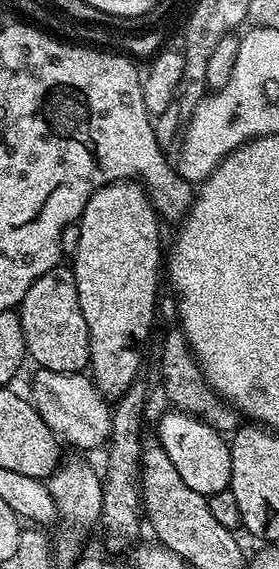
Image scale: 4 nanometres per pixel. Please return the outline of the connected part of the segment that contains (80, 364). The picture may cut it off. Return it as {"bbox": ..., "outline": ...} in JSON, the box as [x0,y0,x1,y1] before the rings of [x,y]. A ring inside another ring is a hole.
{"bbox":[16,265,90,375],"outline":[[[59,265],[48,269],[44,277],[36,277],[16,312],[22,323],[25,354],[34,358],[41,370],[69,375],[87,370],[90,361],[88,325],[84,313],[80,313],[76,277],[69,266]]]}

